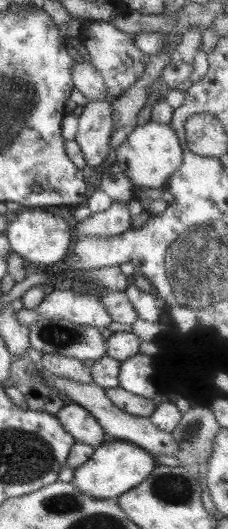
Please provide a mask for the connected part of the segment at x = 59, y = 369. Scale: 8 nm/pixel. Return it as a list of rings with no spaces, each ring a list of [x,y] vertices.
[[[42,353],[38,366],[56,377],[64,377],[81,383],[91,382],[89,368],[82,365],[81,360],[69,356]]]

